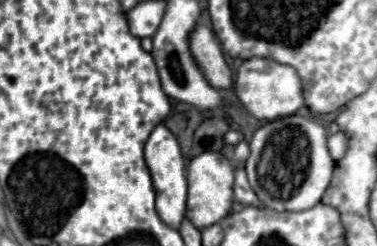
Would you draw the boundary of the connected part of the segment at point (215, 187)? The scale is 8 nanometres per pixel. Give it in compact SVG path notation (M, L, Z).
M202 152L196 158L192 158L192 162L188 164L188 202L186 202L186 218L198 228L202 230L204 226L212 226L216 222L220 222L222 218L228 216L230 206L232 206L232 186L234 186L234 168L230 164L230 160L220 154L220 152Z

